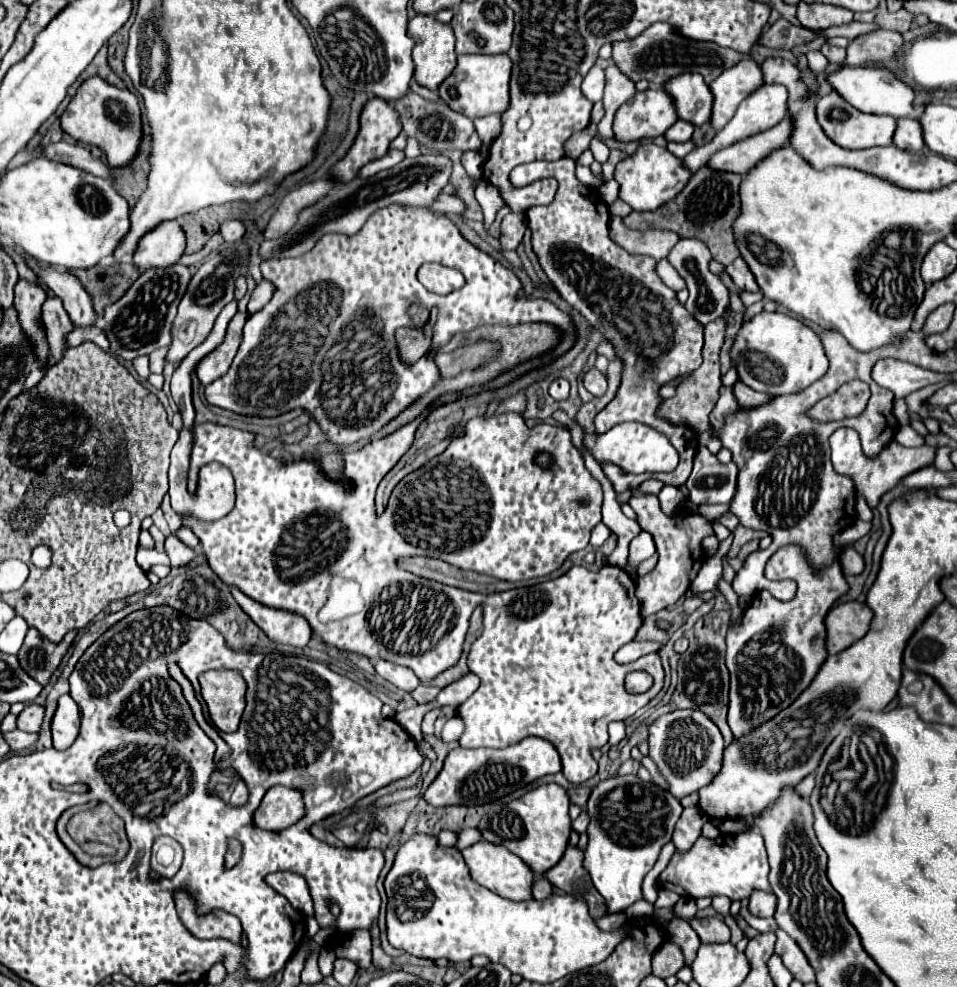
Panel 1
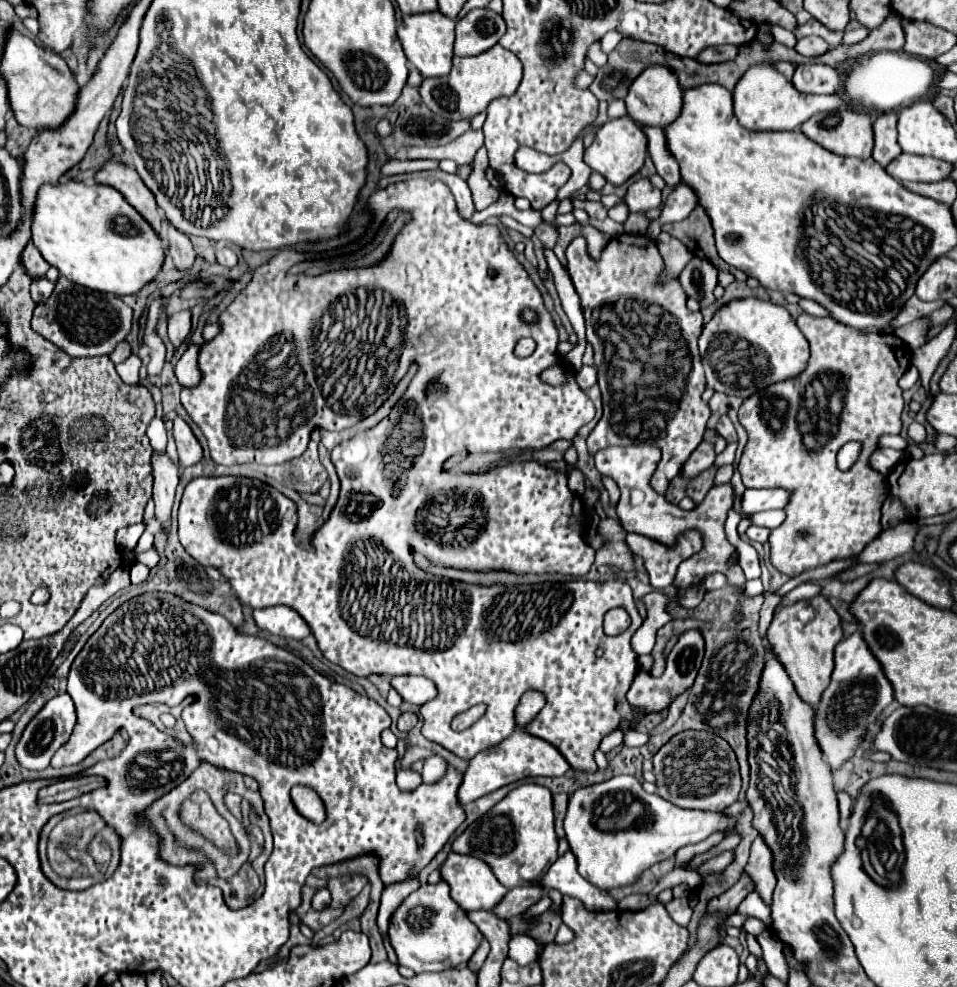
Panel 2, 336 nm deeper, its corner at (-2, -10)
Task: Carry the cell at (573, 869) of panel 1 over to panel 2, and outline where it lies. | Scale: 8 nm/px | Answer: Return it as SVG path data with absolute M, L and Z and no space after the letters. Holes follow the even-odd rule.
M540 883L534 885L522 885L522 887L514 887L506 893L506 897L494 907L494 913L502 919L510 919L514 915L524 913L526 909L530 909L534 903L538 903L542 897L546 895L544 887Z

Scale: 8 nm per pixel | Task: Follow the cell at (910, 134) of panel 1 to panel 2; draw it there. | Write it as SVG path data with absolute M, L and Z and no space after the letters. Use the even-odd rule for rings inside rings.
M890 111L880 115L874 121L874 161L878 161L882 167L888 165L890 161L894 161L902 149L898 145L898 137L896 137L896 121L898 121L898 113Z

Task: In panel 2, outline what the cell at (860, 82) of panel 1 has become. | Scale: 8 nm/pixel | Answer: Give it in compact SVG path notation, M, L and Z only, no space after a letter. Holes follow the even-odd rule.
M798 65L792 85L800 93L816 93L816 95L836 95L840 91L840 75L836 69L828 65Z

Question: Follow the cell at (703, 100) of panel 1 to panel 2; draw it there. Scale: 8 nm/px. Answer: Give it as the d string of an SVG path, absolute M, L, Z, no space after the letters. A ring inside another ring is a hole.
M654 65L650 69L646 69L630 87L628 97L624 99L626 107L628 107L628 115L646 127L666 127L672 121L676 121L676 117L680 117L682 105L684 105L684 89L680 87L680 81L676 77L676 73Z

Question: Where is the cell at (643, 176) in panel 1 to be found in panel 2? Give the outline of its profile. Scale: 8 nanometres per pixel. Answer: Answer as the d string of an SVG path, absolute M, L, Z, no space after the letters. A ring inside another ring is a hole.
M638 179L628 187L628 193L624 197L630 211L644 213L650 209L656 209L662 203L660 189L654 189L648 179Z

